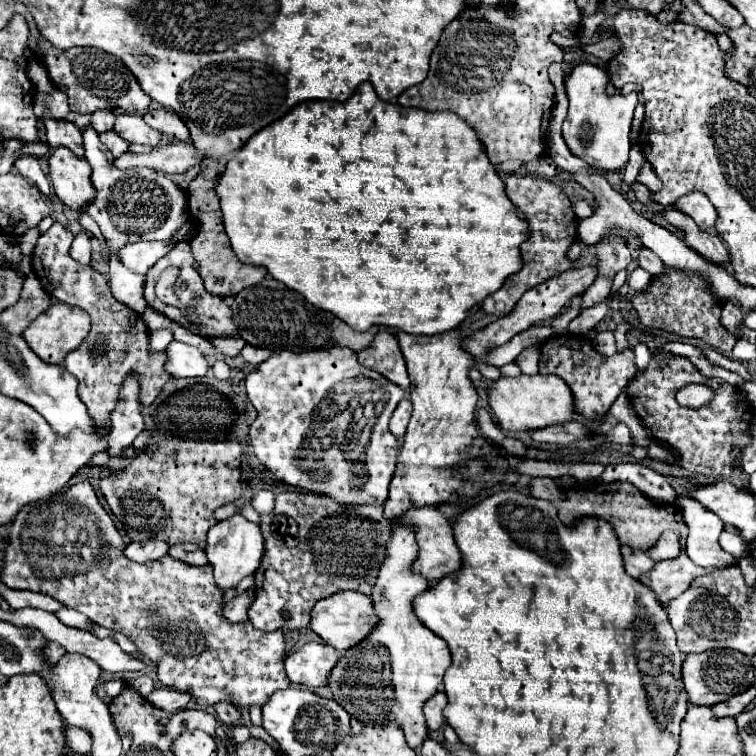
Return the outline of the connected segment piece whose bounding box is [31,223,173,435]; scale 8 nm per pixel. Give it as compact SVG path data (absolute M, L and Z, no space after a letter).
M53 223L53 227L39 237L35 251L31 255L31 265L33 265L33 273L43 283L43 289L51 297L67 305L77 305L91 315L91 321L93 321L91 331L83 339L83 343L65 357L65 367L79 381L79 399L87 405L89 415L95 421L97 435L107 435L111 413L115 411L115 405L119 401L119 391L127 375L131 373L139 375L141 407L151 405L161 393L163 385L173 379L173 375L165 371L167 351L151 353L149 329L143 323L141 315L137 315L135 311L131 311L129 307L125 307L121 301L113 297L105 275L101 275L89 265L77 263L69 255L71 241L73 241L73 235L61 223Z

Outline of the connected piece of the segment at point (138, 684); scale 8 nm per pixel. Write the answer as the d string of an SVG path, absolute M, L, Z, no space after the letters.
M139 675L137 679L131 679L129 683L131 683L131 687L135 687L135 691L139 691L143 697L147 697L147 695L155 689L153 679L147 677L147 675Z

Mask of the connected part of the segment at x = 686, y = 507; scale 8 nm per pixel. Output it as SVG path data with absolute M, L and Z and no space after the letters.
M681 493L675 505L681 509L685 525L691 525L687 543L687 555L691 557L691 561L707 569L721 569L732 565L733 556L723 551L718 542L724 530L721 519L687 493Z

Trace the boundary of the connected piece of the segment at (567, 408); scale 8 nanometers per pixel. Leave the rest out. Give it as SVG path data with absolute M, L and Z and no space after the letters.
M519 375L519 377L499 377L487 387L489 407L495 413L501 429L505 431L535 431L549 427L553 423L563 423L567 419L577 419L573 409L573 399L567 383L553 375Z

